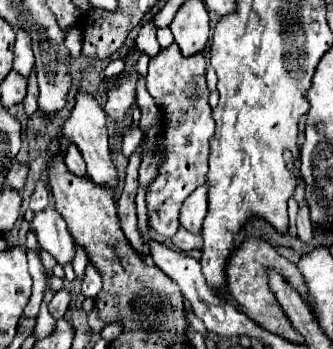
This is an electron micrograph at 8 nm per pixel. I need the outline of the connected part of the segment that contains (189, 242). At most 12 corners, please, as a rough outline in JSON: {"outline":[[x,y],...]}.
{"outline":[[184,227],[172,243],[180,251],[200,249],[202,233],[190,235]]}

